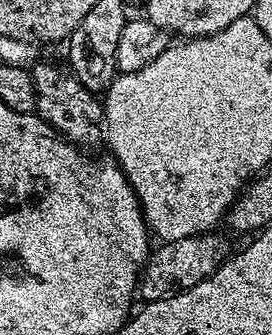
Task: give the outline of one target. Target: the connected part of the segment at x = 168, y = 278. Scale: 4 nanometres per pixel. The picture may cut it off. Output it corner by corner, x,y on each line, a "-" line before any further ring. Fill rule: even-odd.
202,233
183,237
179,241
162,242
161,248
154,250
145,260
145,266
139,280
139,295
145,303
154,303
160,299
168,299
170,295
178,295
180,291
199,285
209,275
215,274
219,265
231,254
231,246
218,233

